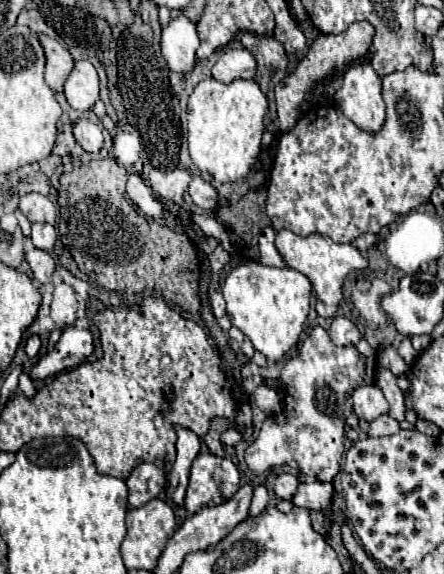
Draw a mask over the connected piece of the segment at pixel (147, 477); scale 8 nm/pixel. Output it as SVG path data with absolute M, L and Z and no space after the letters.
M141 463L131 471L125 483L129 489L129 505L141 507L147 501L155 499L159 491L165 487L165 471L155 465Z

